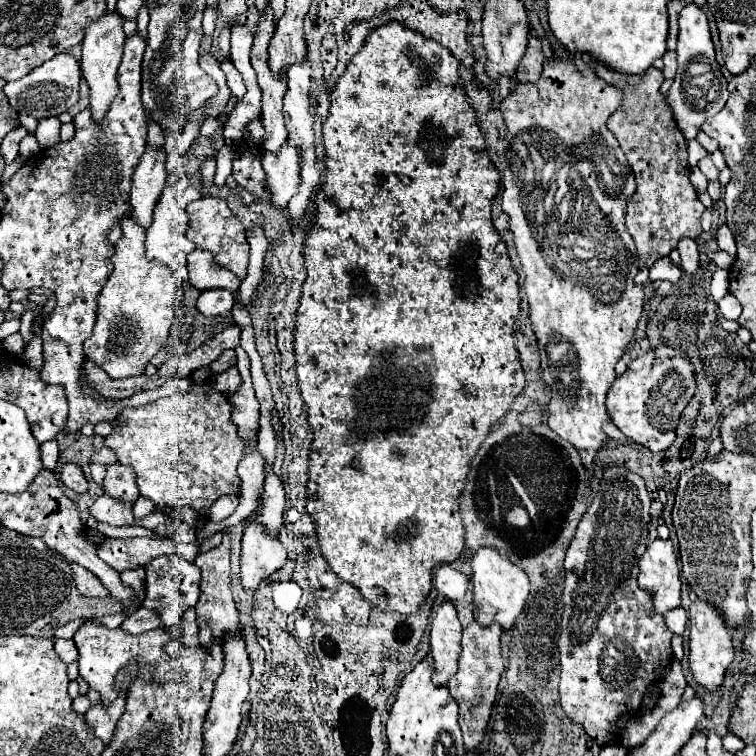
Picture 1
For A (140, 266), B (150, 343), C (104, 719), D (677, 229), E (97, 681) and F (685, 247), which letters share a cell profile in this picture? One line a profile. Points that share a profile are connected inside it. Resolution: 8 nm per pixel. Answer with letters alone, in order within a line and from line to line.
A B
C
D
E
F

